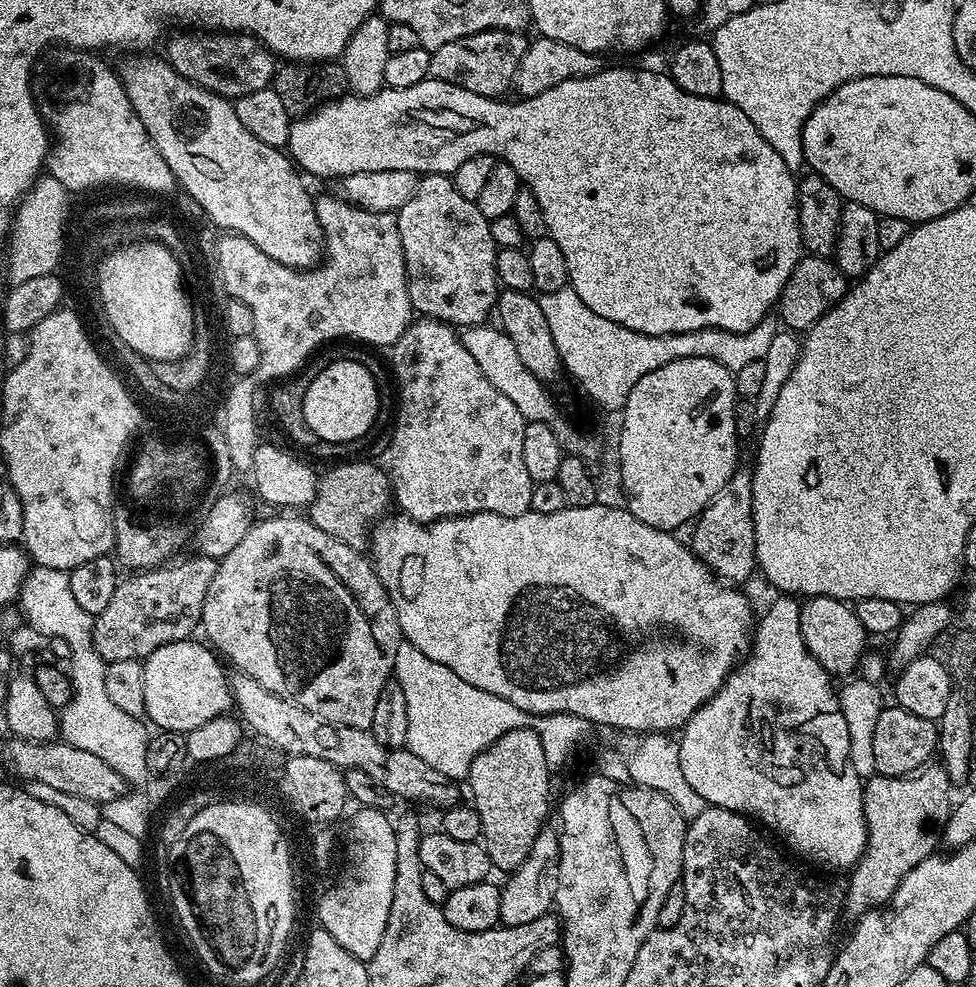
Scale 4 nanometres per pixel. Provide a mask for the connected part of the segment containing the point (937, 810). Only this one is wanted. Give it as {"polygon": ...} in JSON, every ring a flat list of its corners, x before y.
{"polygon":[[925,766,919,772,910,776,882,776,875,775,864,784,864,817,866,818,866,826,868,827,868,845,864,848,860,861,856,863,855,868,851,869,848,880,848,892,846,888,846,912,853,918,859,918,864,915,870,908,878,908,887,905,891,901,892,895,898,890,898,886,910,874,910,870,914,870,914,866,918,866,918,862,925,860,927,856,933,855,937,851,937,846,941,843,944,824,947,822,948,816,951,814,954,800,948,797,948,791,953,791,954,785,948,780,947,770,943,766]]}

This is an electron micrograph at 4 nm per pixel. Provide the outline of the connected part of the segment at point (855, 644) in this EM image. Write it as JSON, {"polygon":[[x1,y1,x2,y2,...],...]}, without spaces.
{"polygon":[[809,596,800,605,800,625,810,654,814,654,829,676,848,678,855,673,852,672,855,668,857,671,861,667,866,656,864,647,870,641,870,636,865,632,862,622,858,622,858,614,851,603,829,596]]}

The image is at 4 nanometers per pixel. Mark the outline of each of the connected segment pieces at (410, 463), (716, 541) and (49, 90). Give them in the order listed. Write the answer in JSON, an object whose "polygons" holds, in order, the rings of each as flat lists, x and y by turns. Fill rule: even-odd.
{"polygons":[[[427,318,417,319,415,322,409,324,408,329,402,334,402,338,398,338,396,343,391,345,390,352,392,352,392,366,390,368,396,371,396,380,400,383,400,409,396,412,396,425,392,428,392,441,388,444,388,452,392,455,392,468,390,467,390,492,394,497,394,504,396,504,401,513,409,516,410,519,416,520,420,524,432,524,436,520,451,520,454,516,469,516,470,514,478,514,479,512,489,512,490,514,502,514,503,516,521,516,523,512,530,509,530,494,532,493,532,479,529,472,526,470,526,462,522,458,522,434,524,433,524,425,526,423,524,415,518,410,518,406,514,406,514,402,510,402,510,398,506,398,506,394,502,394,502,390,498,390,486,378,486,374,482,370,482,366,478,366,478,362,474,362,474,357,470,355,470,350,466,350,463,339,458,335,457,329,451,324,443,324,441,320,430,320]],[[737,470,730,482,705,506,695,521,690,547,694,555,712,573,729,586,744,586,757,571,756,535,754,534,754,510,752,509,752,474]],[[52,46,41,55,32,69,32,97,36,99,36,109,40,112,40,117,47,124,49,133,54,137,54,143,51,145,46,161,47,175,56,178,72,194,84,192,87,188,104,188,107,184,113,184,112,188,116,190,131,190,133,193,151,194,157,198,163,197,163,192,177,191,176,175,172,173,170,166,166,166,166,158,162,158,162,154,158,154,158,146,154,146,146,126,142,126,142,122,126,94,123,79,118,75,117,69,115,72,106,61,99,60,96,56,99,55,92,50,71,46]]]}

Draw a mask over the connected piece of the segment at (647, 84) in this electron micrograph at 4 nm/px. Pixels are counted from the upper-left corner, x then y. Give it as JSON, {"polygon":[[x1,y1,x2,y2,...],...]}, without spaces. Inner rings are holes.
{"polygon":[[608,66,601,67,599,72,595,72,589,76,575,76,566,82,558,82,558,86,550,86,550,90,542,90,542,94,534,94,533,96,525,96,517,99,517,104,507,104,506,101,507,99,504,98,493,98,491,96,483,96,482,94,474,94,474,90,462,90,462,86,454,86,450,82,442,82,441,80,433,80,431,78,418,82,418,86,406,86,405,88,390,88,385,86,381,88,380,91,369,96,345,94,341,96,339,100,330,100,327,104,321,104,315,112,310,112,307,116,293,119,290,138,286,145,286,152,294,161,297,169,309,177,312,175,337,176,337,178,343,178,355,172,377,172,378,170,406,170,407,172,417,174,451,174,458,170,458,166,462,166,462,162,466,162,466,158,474,158,475,156,490,156,497,161,514,166,521,185,525,188,532,189,534,198,538,198,538,206,542,206,542,214,546,214,548,235,552,237,554,242,558,242,558,247,562,249,562,255,566,258,566,270,568,271,568,282,571,288,577,292,578,297,582,298,582,302,584,302,590,310,594,310,594,313,600,314,602,318,608,318,610,322,618,323,619,326,640,331,642,334,670,335,672,333,702,331,704,328,720,328,722,331,746,332,752,327,758,326,758,324,779,305,780,295,784,292,786,282,790,278,794,266,798,266,802,255,798,198,796,197,798,180,794,173,788,169,786,162,782,162,782,154,778,154,778,150,774,146,770,146,770,142,766,142,766,138,762,138,762,134,758,134,758,126,754,126,754,122,750,122,750,118,746,118,746,114,742,114,742,110,738,110,738,106,728,103,728,101,723,98,711,100,710,98,702,98,698,94,686,94,686,90,679,88,672,80,671,75,665,73,663,76,662,73,651,72,648,68,608,68]]}

